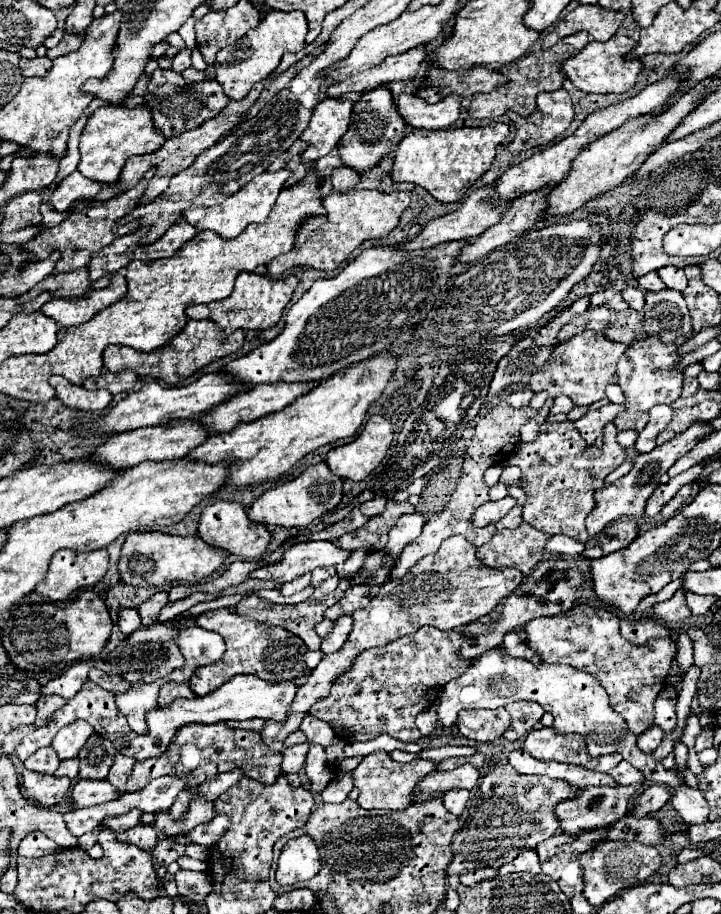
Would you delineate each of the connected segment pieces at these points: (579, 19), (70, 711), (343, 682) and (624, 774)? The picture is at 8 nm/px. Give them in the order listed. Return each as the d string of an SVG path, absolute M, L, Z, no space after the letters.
M576 6L572 12L568 12L542 40L542 48L552 48L560 38L576 34L580 30L586 30L592 40L606 42L610 40L616 30L622 26L624 14L614 10L604 10L600 6Z
M234 676L232 680L228 680L226 684L222 684L220 688L216 688L214 692L210 692L208 696L196 696L196 698L178 698L174 700L170 706L166 708L156 708L148 714L148 734L136 734L128 722L124 720L124 714L118 712L116 702L114 702L114 694L96 686L94 682L86 682L82 686L82 690L68 700L66 706L62 706L60 710L54 712L52 720L48 722L48 726L42 726L38 730L34 730L32 734L28 734L22 744L16 748L16 756L20 762L24 762L30 754L34 754L38 748L50 746L50 742L54 740L54 736L58 734L60 728L64 728L66 724L72 724L74 720L86 720L92 724L94 732L102 738L108 738L110 742L114 742L116 750L120 754L132 756L136 760L146 760L152 756L160 756L170 740L174 738L174 732L190 722L200 722L200 724L212 724L212 722L226 722L226 720L250 720L250 718L262 718L262 720L274 720L274 722L284 722L288 718L290 706L297 693L298 687L292 681L280 682L280 684L268 684L264 680L260 680L258 676Z
M424 626L418 628L414 634L394 640L392 644L384 644L380 648L368 648L368 652L356 656L352 668L348 668L348 672L344 672L344 676L340 676L340 680L332 684L328 698L318 700L310 708L310 714L328 722L336 730L336 734L346 742L372 740L378 738L380 734L388 734L402 742L416 742L422 734L416 728L414 718L432 706L434 696L448 680L464 674L464 670L470 666L470 660L464 660L458 652L460 644L462 644L462 632L450 634L436 630L432 626Z
M622 760L622 762L620 762L616 768L612 768L610 776L612 776L616 782L624 784L624 786L642 784L642 782L646 780L646 778L644 778L644 774L642 774L640 770L636 770L632 764L628 764L626 760Z

